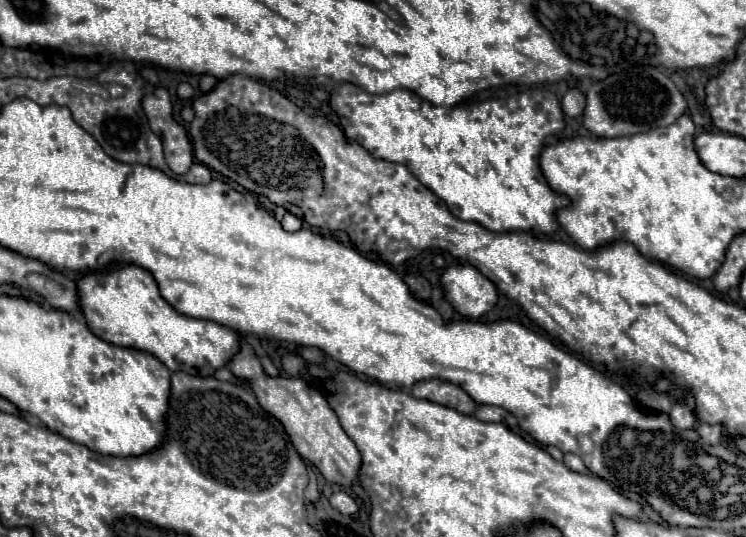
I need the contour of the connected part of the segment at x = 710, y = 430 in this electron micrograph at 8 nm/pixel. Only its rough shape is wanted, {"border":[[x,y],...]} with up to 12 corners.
{"border":[[699,423],[701,439],[717,445],[723,437],[723,425]]}

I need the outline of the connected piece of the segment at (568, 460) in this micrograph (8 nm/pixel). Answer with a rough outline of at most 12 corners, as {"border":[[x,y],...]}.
{"border":[[565,453],[565,465],[577,473],[587,473],[583,459]]}

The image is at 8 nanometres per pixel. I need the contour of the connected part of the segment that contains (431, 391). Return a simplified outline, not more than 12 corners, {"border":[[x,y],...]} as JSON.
{"border":[[419,381],[413,397],[473,415],[477,403],[457,385]]}

